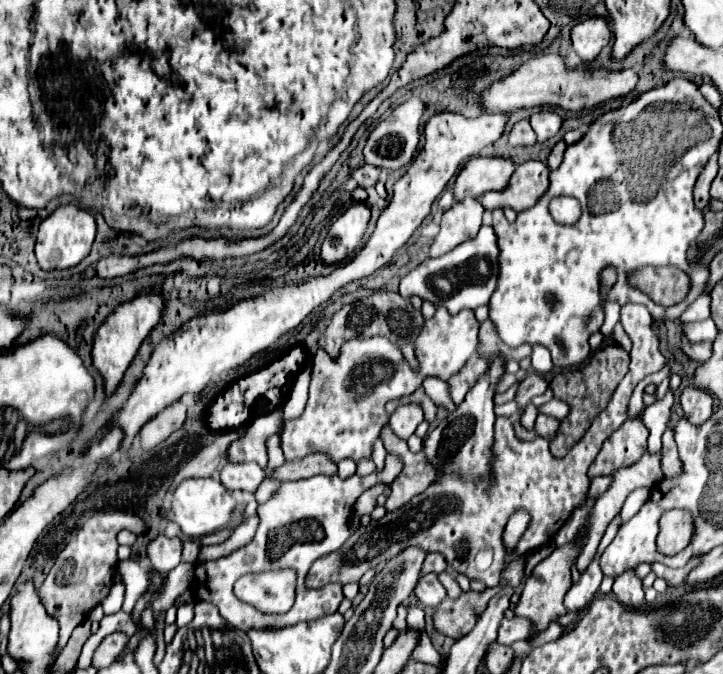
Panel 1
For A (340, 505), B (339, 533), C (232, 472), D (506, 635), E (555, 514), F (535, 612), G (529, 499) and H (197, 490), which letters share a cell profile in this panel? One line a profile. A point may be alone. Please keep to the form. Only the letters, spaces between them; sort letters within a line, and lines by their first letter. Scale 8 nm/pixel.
A B
C
D
E G
F
H

